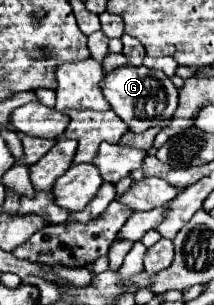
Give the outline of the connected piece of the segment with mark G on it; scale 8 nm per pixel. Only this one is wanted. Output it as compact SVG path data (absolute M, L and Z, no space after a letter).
M123 65L103 77L101 89L103 89L103 95L109 101L111 109L127 123L127 127L133 133L159 125L165 119L171 119L173 113L177 111L177 87L159 69L149 69L145 65L141 65L141 67Z

